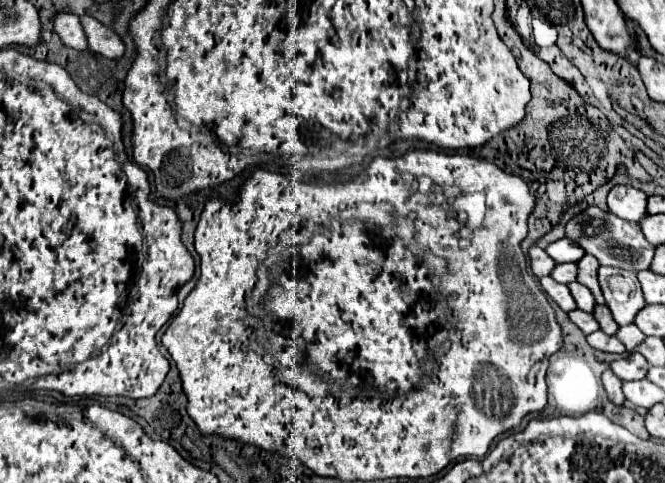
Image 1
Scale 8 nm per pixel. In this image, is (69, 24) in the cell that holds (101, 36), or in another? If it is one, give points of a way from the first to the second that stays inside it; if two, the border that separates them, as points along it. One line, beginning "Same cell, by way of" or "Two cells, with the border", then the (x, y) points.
Two cells, with the border (79, 16), (79, 21), (81, 22), (86, 37), (88, 50)

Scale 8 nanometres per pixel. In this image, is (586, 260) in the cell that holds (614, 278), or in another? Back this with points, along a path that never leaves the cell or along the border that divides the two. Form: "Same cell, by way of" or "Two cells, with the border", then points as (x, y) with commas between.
Two cells, with the border (600, 265), (600, 267), (598, 268), (598, 282), (605, 300), (605, 304)

